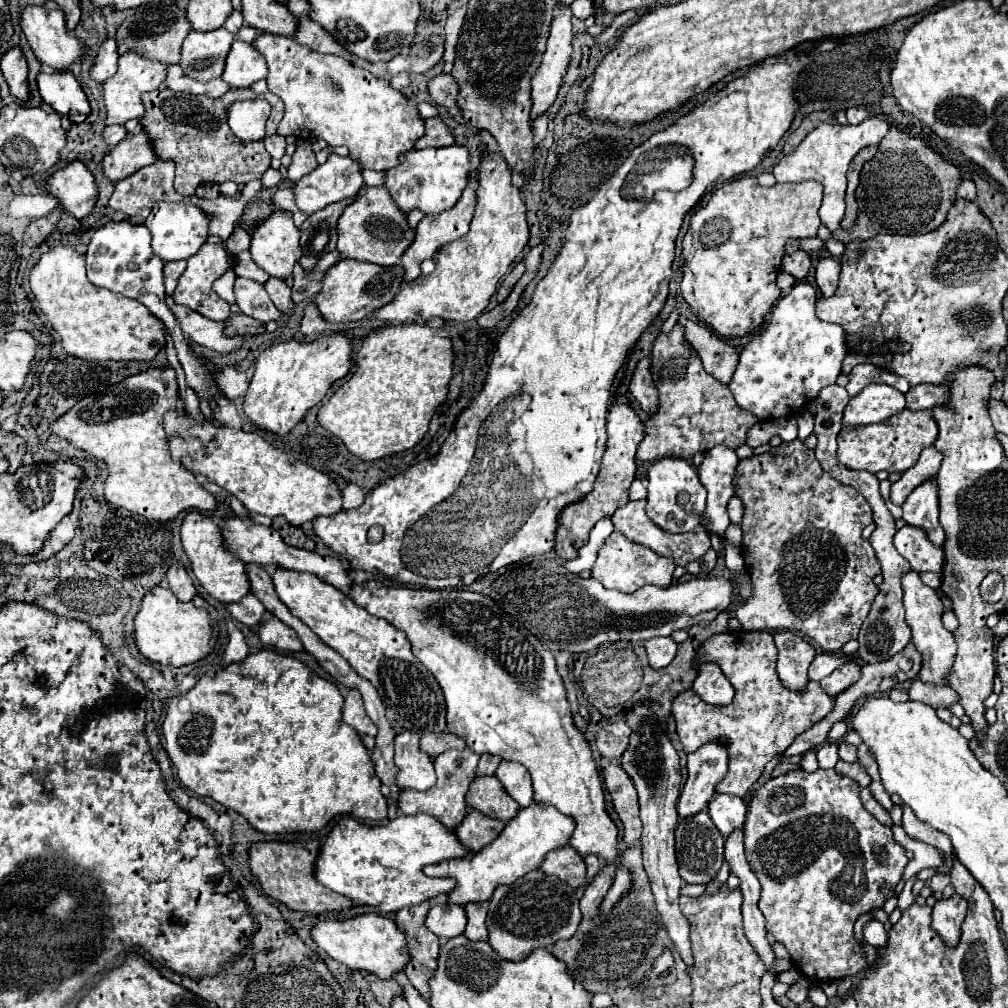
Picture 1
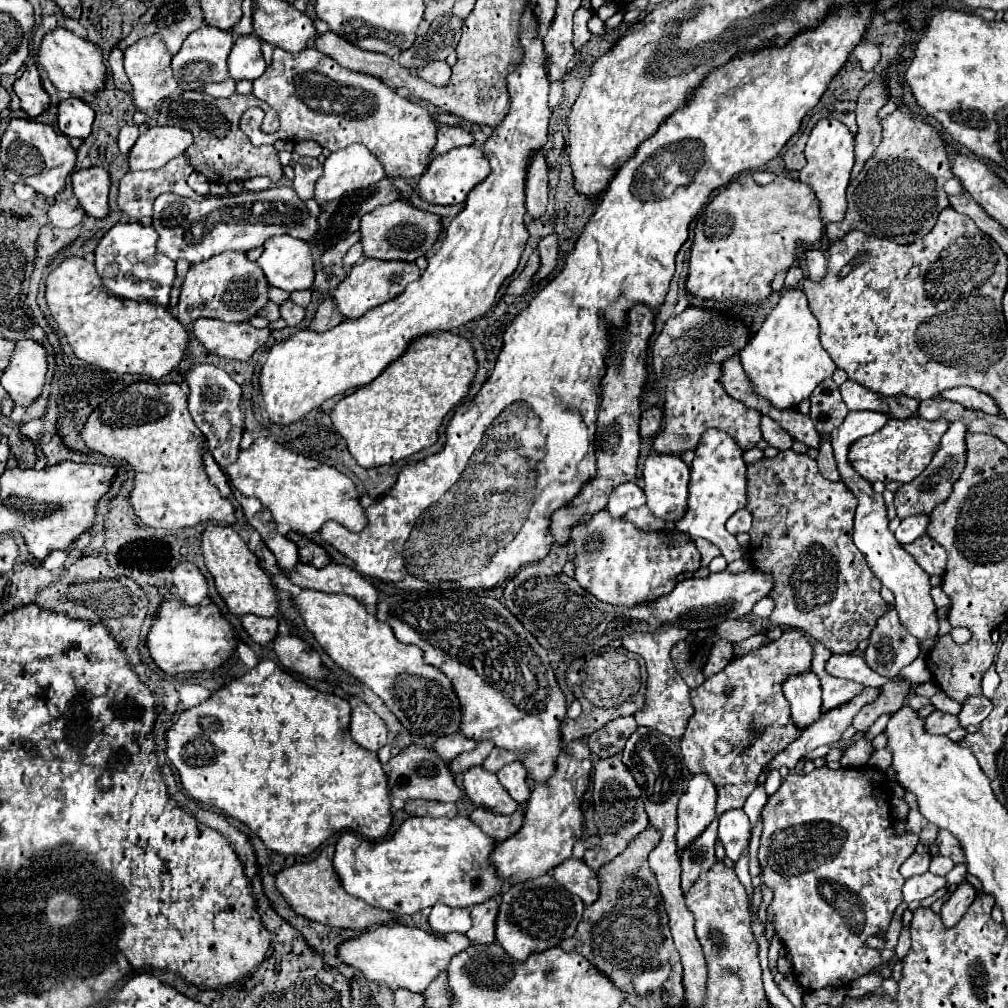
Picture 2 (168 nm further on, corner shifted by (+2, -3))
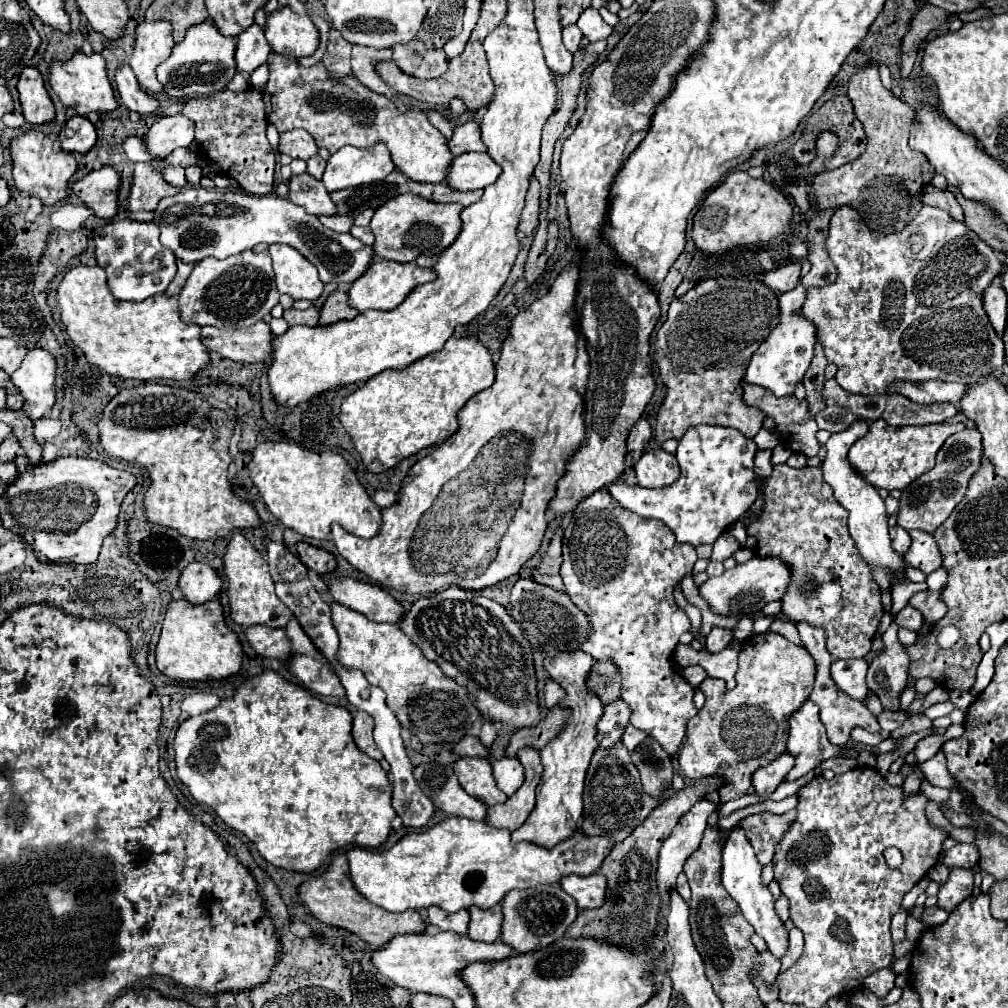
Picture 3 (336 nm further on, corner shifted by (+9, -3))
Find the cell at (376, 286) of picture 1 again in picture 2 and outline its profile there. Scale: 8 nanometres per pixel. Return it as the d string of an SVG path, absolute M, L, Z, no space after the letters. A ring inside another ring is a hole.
M367 258L363 262L357 262L347 278L331 292L331 298L335 300L337 310L343 314L345 320L355 320L363 316L367 310L395 298L405 290L405 286L421 276L421 270L417 268L415 262L383 262L375 258Z

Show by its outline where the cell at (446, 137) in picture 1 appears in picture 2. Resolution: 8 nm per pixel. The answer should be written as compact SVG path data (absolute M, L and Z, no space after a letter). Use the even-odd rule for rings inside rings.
M439 126L437 130L437 144L433 148L433 154L445 154L451 148L459 148L459 146L469 146L473 144L473 136L459 128L459 126Z

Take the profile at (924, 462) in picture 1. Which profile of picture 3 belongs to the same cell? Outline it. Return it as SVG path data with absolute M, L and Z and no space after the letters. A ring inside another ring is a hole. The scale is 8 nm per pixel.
M964 428L962 432L952 434L944 446L940 448L936 456L936 466L916 478L906 490L902 490L900 498L900 514L898 514L898 526L906 530L922 530L922 532L934 532L944 524L944 520L952 514L956 504L964 498L964 492L968 490L968 480L976 474L982 460L982 440L980 432L976 428Z

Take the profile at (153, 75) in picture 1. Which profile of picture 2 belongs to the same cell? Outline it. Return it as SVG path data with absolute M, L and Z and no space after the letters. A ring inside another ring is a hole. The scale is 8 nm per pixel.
M149 36L149 38L141 38L139 42L135 42L133 46L129 46L125 50L125 72L129 76L131 82L131 92L133 92L133 106L137 110L149 110L153 108L159 100L171 96L177 88L173 72L171 72L171 54L167 52L165 44L159 40L159 36Z

